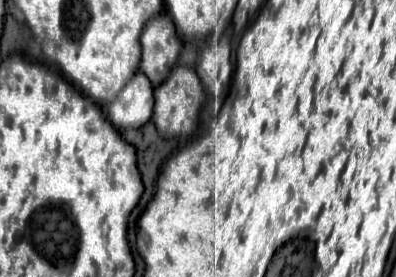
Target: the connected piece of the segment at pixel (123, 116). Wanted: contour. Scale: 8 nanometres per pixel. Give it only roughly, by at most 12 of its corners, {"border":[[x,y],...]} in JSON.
{"border":[[137,72],[107,106],[117,130],[141,128],[153,86]]}

